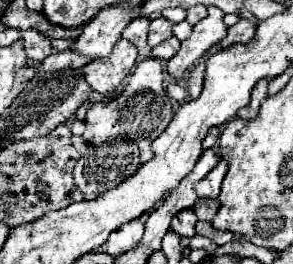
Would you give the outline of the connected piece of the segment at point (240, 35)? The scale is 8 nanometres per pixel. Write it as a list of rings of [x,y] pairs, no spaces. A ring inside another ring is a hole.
[[[240,19],[236,25],[232,25],[232,27],[228,29],[228,35],[226,35],[226,39],[224,39],[224,47],[236,45],[236,43],[248,43],[250,39],[254,39],[258,23],[260,23],[258,19],[256,19],[256,21]]]

